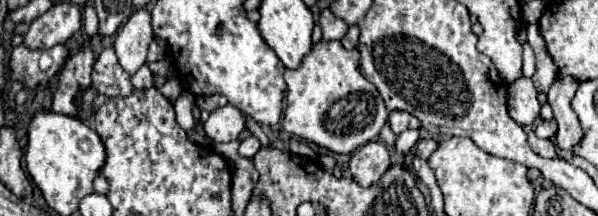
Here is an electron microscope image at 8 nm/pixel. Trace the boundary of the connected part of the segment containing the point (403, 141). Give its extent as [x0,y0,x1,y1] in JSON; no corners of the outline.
[396,130,418,154]

